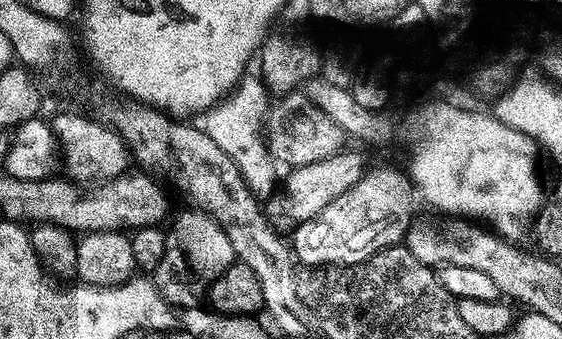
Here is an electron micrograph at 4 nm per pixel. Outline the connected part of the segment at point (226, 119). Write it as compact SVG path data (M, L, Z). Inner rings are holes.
M247 75L226 101L201 114L196 121L204 135L208 135L208 139L213 139L224 150L224 155L228 155L232 163L240 167L244 183L248 183L254 196L259 199L270 198L280 185L280 165L270 153L268 137L264 132L268 125L268 114L271 112L270 100L272 94L261 76Z

